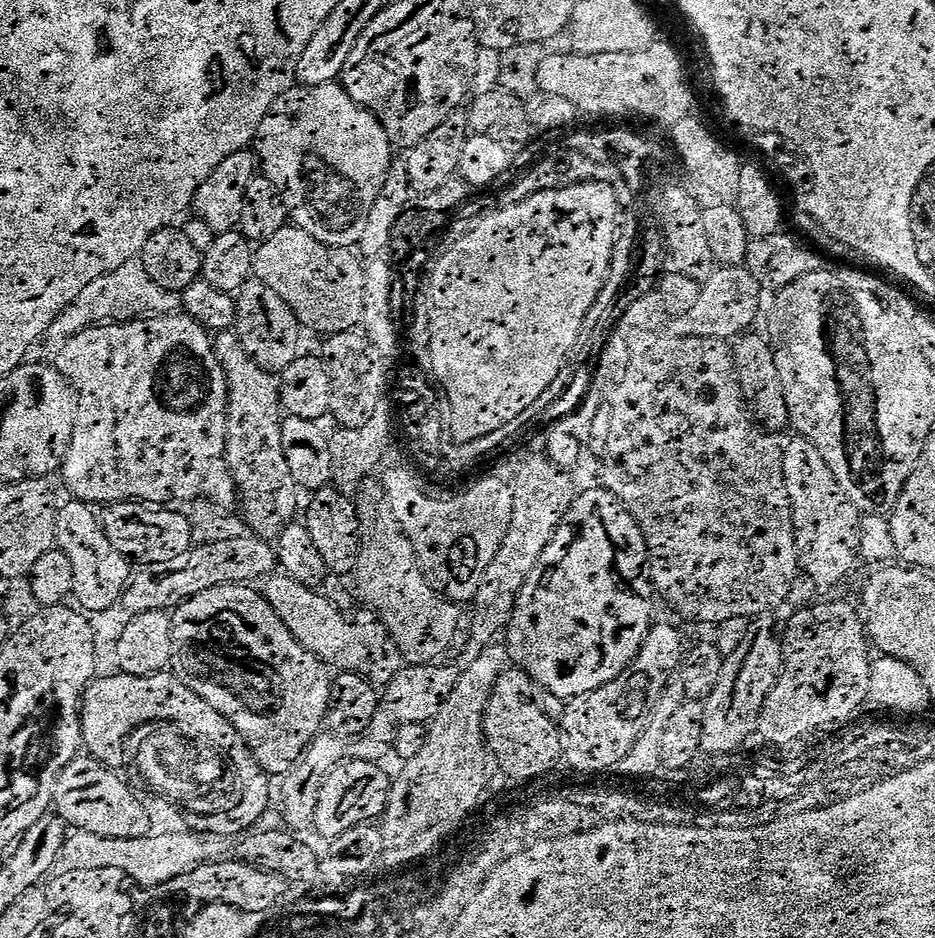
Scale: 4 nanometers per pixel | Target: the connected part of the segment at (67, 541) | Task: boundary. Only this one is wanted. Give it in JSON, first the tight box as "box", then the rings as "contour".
{"box":[55,498,130,613],"contour":[[[74,498],[68,505],[60,508],[56,513],[56,529],[55,547],[64,552],[66,558],[70,558],[70,566],[74,570],[72,596],[77,600],[75,603],[89,613],[107,613],[128,586],[130,561],[118,554],[114,546],[110,546],[110,538],[106,538],[99,515],[82,500]]]}

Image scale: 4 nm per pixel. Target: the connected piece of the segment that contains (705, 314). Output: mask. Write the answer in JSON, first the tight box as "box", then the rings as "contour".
{"box":[674,266,760,340],"contour":[[[720,266],[700,285],[698,302],[690,310],[677,315],[674,322],[675,335],[693,336],[694,338],[714,338],[728,340],[735,338],[745,330],[751,329],[760,312],[759,282],[743,266]]]}

